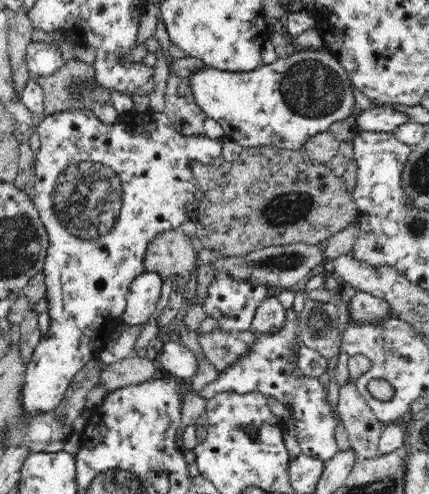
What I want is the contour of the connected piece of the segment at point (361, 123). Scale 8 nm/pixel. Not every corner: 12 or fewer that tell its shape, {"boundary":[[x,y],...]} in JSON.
{"boundary":[[372,105],[356,117],[356,132],[394,132],[408,117]]}

